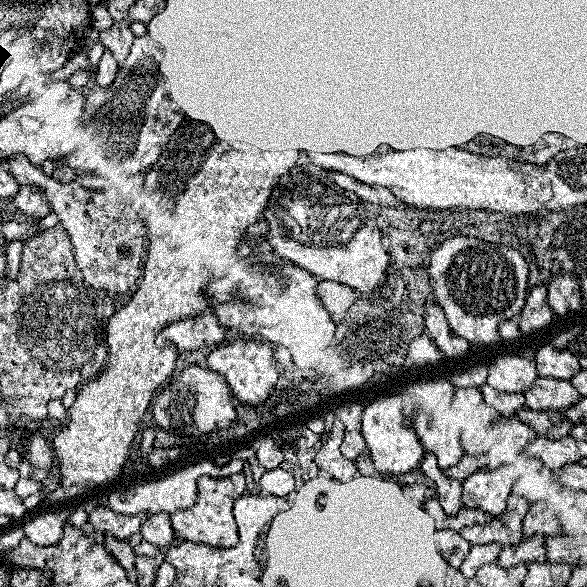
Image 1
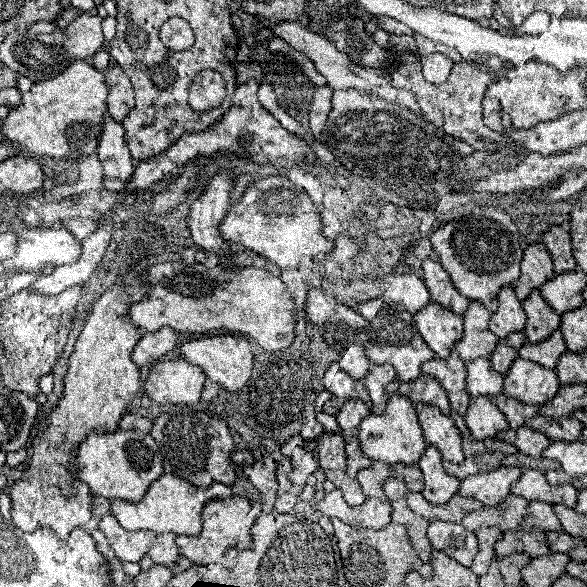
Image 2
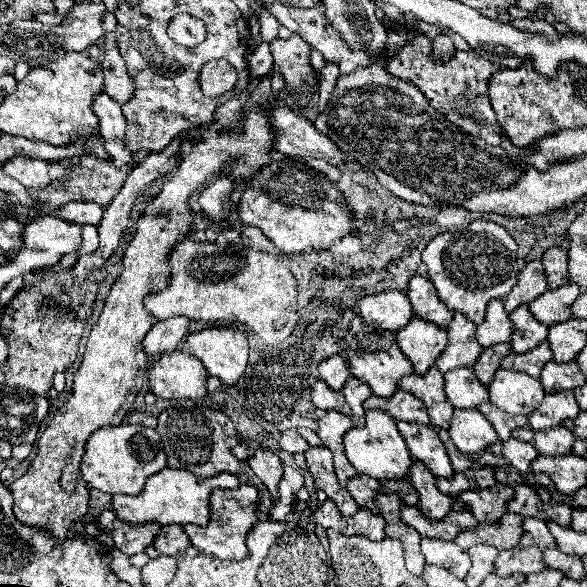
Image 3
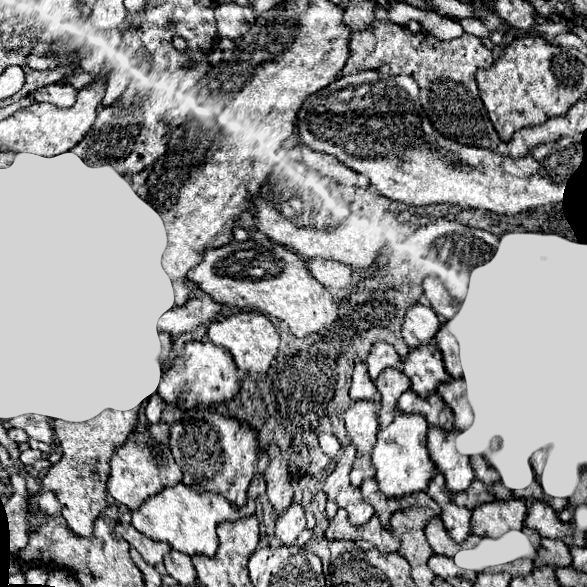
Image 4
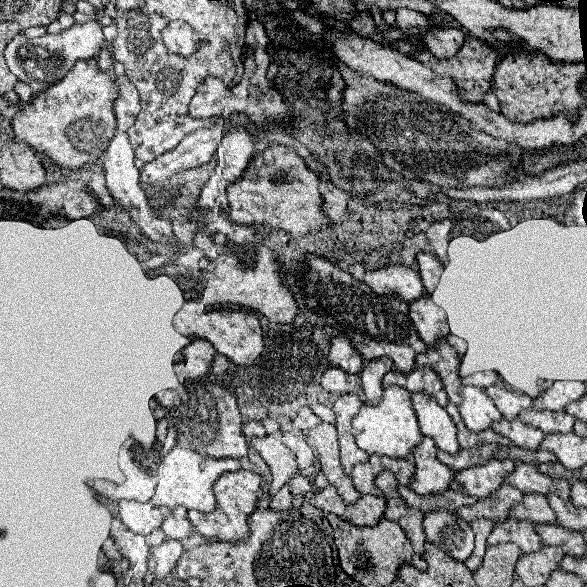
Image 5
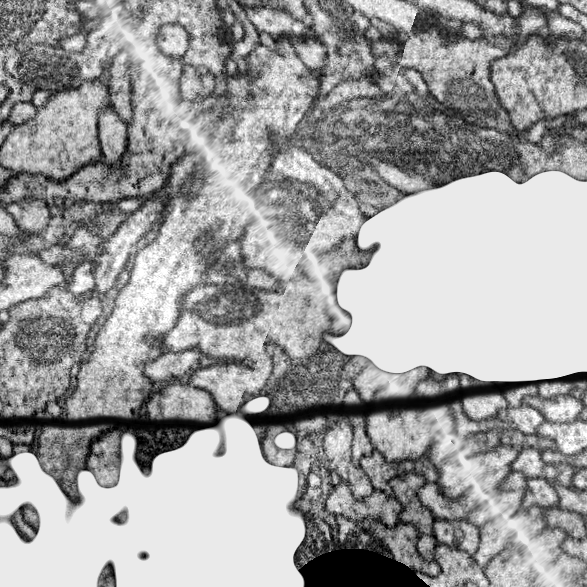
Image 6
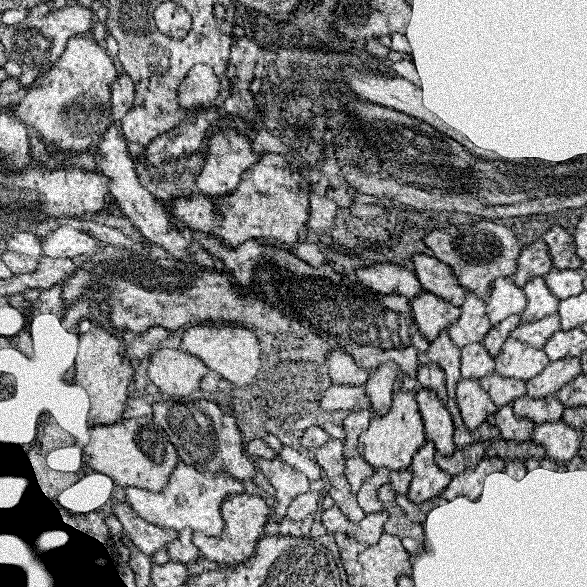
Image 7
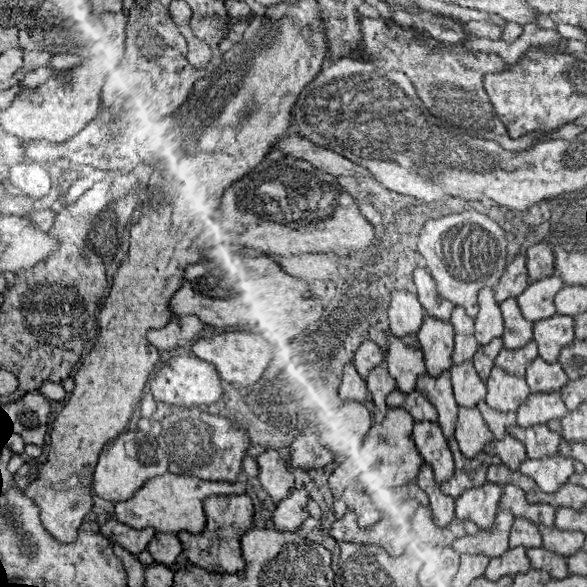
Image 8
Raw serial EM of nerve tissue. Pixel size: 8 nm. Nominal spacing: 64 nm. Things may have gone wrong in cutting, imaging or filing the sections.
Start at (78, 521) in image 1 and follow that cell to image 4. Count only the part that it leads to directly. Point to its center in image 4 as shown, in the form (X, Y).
(113, 582)

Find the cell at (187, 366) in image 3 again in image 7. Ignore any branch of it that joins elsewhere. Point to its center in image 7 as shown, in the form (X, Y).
(175, 372)

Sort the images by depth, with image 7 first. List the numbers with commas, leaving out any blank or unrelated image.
7, 5, 2, 3, 6, 8, 4, 1

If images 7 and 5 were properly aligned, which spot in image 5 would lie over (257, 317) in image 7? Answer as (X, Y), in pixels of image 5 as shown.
(261, 300)

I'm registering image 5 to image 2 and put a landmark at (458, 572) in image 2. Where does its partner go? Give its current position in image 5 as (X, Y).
(454, 568)

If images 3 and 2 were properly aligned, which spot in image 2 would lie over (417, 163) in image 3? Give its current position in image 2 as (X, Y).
(408, 173)

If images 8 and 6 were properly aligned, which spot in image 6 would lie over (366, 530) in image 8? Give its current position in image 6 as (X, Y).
(363, 501)

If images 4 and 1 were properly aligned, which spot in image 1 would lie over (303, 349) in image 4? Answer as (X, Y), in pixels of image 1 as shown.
(301, 381)

